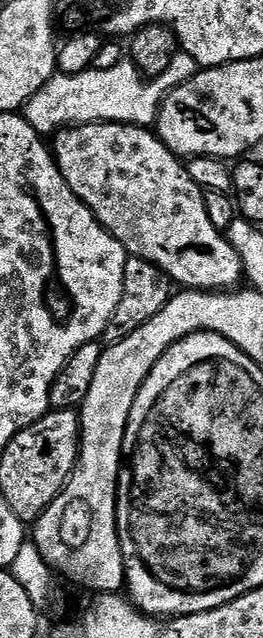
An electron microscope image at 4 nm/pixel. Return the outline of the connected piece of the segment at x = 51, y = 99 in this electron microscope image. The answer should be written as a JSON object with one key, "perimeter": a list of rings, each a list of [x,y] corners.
{"perimeter":[[[182,51],[176,52],[161,75],[150,79],[144,77],[129,59],[123,59],[108,69],[99,68],[92,67],[83,73],[56,72],[37,95],[28,99],[21,110],[22,116],[41,135],[54,135],[69,125],[96,125],[99,121],[151,127],[156,124],[164,97],[201,69],[190,55]]]}

